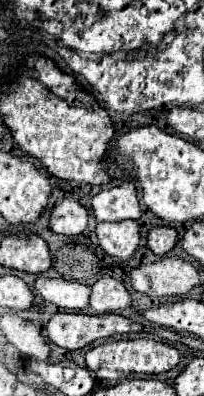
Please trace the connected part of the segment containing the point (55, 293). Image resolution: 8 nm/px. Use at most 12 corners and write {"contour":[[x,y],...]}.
{"contour":[[39,278],[45,302],[67,310],[89,306],[91,288],[63,278]]}

